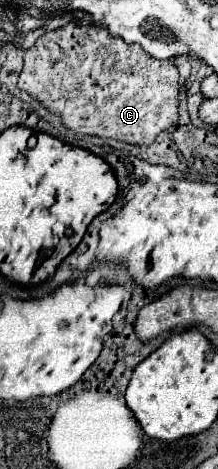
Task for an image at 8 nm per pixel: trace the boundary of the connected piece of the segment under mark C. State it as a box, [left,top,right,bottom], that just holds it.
[19,21,179,145]

